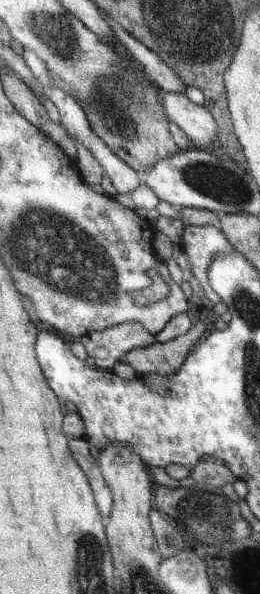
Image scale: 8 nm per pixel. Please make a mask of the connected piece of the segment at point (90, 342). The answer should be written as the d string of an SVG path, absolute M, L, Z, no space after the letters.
M126 322L106 330L92 331L82 341L88 355L94 357L96 366L113 372L114 364L121 362L126 353L156 343L157 336L138 322Z

